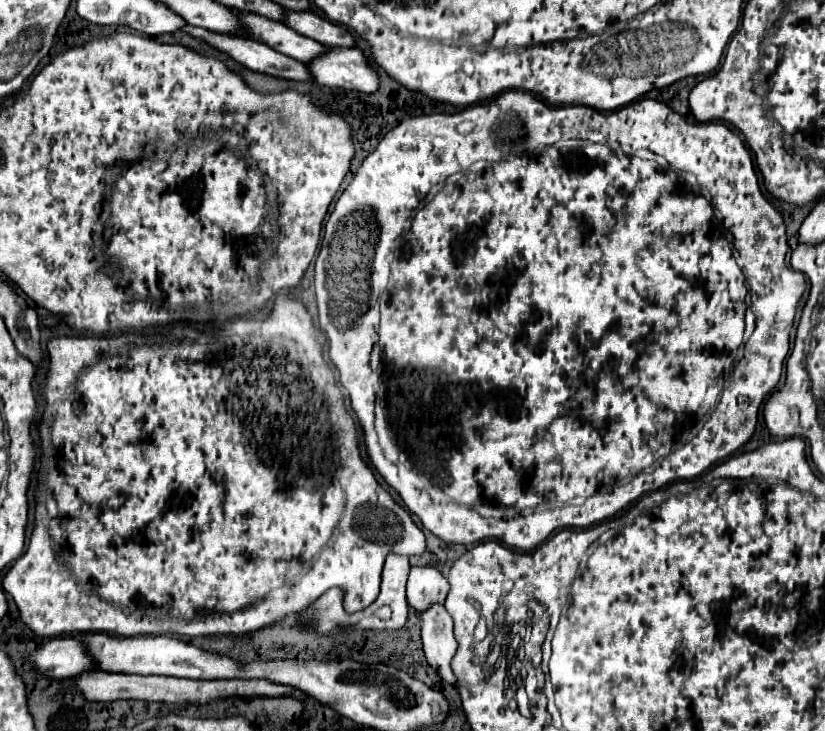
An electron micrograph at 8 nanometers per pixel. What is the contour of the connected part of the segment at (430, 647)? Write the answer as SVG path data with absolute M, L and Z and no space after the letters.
M430 604L420 612L422 618L422 644L428 664L442 676L444 682L456 682L450 660L456 652L456 640L452 634L452 618L442 604Z

